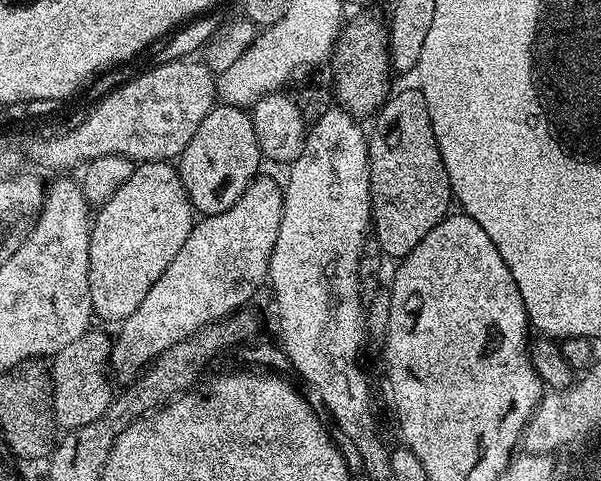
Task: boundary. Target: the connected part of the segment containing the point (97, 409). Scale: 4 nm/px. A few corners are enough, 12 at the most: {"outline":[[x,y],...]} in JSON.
{"outline":[[89,330],[50,360],[56,422],[102,418],[112,340]]}

